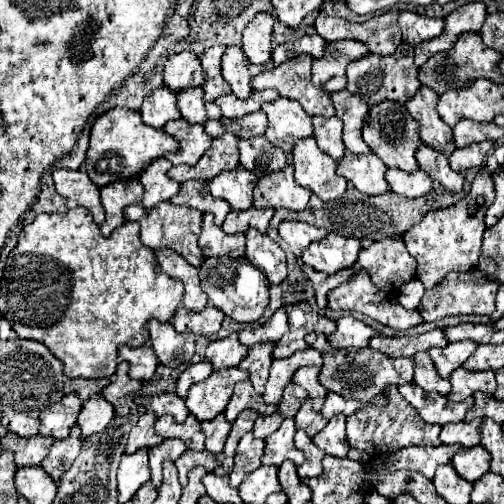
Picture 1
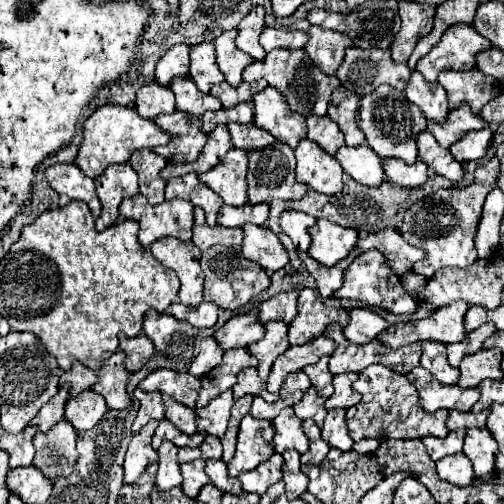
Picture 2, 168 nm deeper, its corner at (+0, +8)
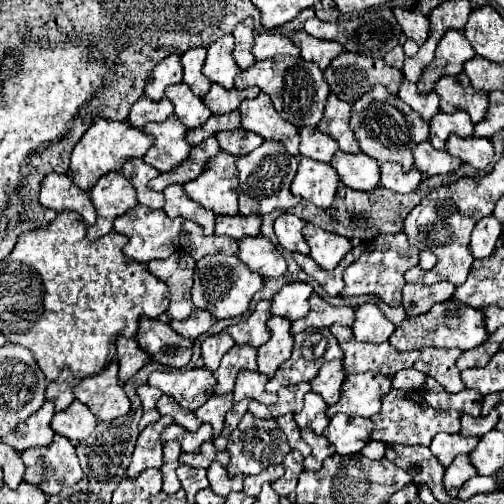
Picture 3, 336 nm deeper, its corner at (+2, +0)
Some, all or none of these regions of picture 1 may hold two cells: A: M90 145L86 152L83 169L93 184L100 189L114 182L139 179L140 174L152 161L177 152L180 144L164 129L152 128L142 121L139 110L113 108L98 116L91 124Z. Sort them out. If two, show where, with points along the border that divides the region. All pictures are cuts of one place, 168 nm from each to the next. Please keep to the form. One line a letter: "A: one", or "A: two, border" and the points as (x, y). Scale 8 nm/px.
A: one

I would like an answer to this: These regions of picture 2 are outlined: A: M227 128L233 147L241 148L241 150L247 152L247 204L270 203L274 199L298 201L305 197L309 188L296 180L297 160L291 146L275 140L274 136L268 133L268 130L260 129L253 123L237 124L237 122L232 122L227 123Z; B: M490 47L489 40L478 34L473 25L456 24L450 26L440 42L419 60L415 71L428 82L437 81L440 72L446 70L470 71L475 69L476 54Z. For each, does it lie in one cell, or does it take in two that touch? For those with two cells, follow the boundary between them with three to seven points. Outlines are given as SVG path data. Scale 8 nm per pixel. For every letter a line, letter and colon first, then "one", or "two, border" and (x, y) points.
A: two, border (275, 140), (267, 146), (251, 149), (247, 152)
B: one

